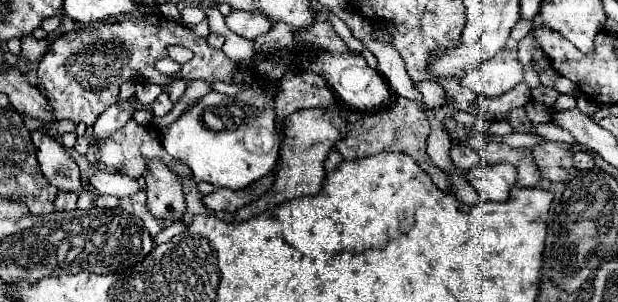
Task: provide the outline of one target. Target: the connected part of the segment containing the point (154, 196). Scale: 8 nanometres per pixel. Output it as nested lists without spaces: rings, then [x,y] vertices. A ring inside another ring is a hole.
[[[149,162],[149,172],[145,176],[147,190],[147,208],[153,216],[163,220],[165,224],[183,220],[187,210],[183,184],[179,176],[175,176],[163,162]]]

